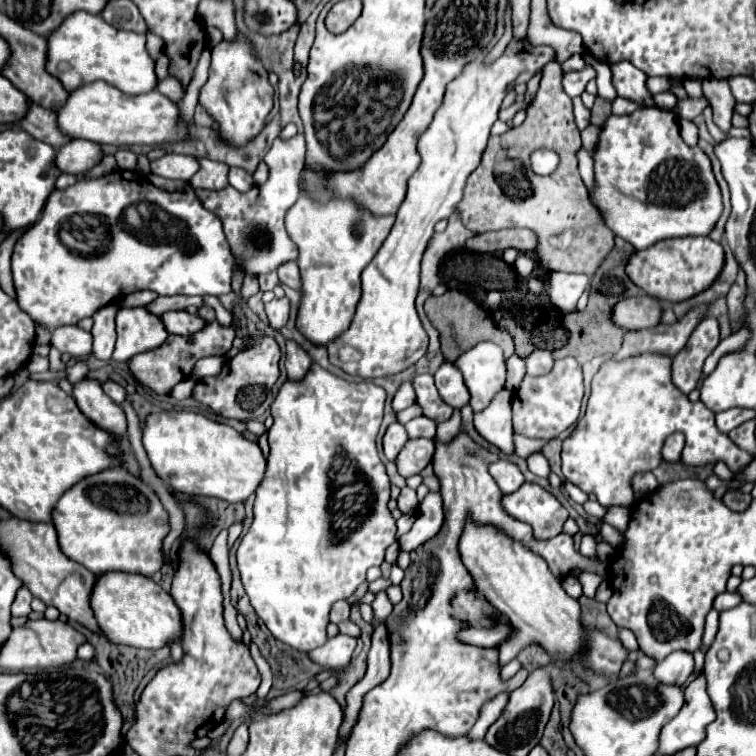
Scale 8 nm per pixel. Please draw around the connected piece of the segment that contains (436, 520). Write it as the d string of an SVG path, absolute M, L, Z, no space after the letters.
M429 492L421 502L421 508L419 508L419 514L417 514L413 528L399 538L401 550L411 552L411 550L419 548L423 542L427 542L429 538L433 538L439 532L441 524L443 524L441 494Z

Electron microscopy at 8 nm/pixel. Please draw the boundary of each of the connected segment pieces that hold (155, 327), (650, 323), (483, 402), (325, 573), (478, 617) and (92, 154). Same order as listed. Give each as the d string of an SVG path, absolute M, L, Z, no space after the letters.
M121 306L117 316L117 344L113 350L115 362L127 362L131 356L157 348L167 338L163 320L147 308Z
M635 296L621 300L613 310L613 320L623 330L655 328L661 322L661 304L653 296Z
M479 342L475 348L463 352L455 364L463 372L475 412L485 410L493 396L505 388L505 358L493 342Z
M311 364L307 374L301 380L285 380L283 386L277 392L277 398L271 404L271 416L273 416L273 426L269 428L269 456L267 456L267 476L263 484L257 488L257 498L255 498L255 520L247 534L241 538L239 550L237 550L237 564L241 572L241 580L245 586L245 592L251 600L251 606L255 608L257 616L265 622L269 632L289 644L291 648L299 652L311 652L313 648L319 648L321 644L327 642L327 624L329 624L329 612L331 606L339 600L347 600L359 584L365 582L365 572L371 566L381 566L385 560L385 550L387 546L397 542L397 524L395 518L391 516L387 502L389 502L389 476L385 472L383 462L379 460L377 448L375 448L375 438L383 420L383 406L385 406L385 390L373 382L347 382L329 370L321 368L319 364Z
M475 582L469 590L459 590L451 598L451 616L467 624L469 628L491 630L495 626L509 624L509 620L505 620L505 616L495 606L489 604L485 594L479 592Z
M73 140L57 152L57 166L67 174L83 174L103 160L101 144L91 140Z

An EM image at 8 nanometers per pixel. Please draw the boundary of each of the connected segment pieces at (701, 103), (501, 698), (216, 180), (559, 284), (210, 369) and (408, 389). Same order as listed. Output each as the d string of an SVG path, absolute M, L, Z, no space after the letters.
M687 98L687 100L679 100L677 106L679 106L679 110L681 110L681 118L693 120L693 118L699 116L699 114L703 112L703 108L709 106L709 104L707 104L707 100L703 100L703 98L699 98L699 100Z
M499 694L499 696L495 696L495 698L491 698L487 704L483 704L483 708L481 708L481 712L479 712L479 720L475 722L475 726L465 734L467 738L475 738L475 740L481 740L483 736L485 736L485 732L487 732L487 728L499 718L499 714L503 712L503 708L505 708L505 704L507 704L507 698L509 698L509 694Z
M197 158L199 170L191 178L193 188L209 188L209 190L221 190L227 186L227 172L229 166L223 162L215 162L209 158Z
M551 272L549 274L549 298L561 310L577 308L577 300L589 284L589 276L571 274L571 272Z
M205 356L195 364L191 378L201 380L205 376L215 376L215 374L219 374L219 368L223 362L225 362L225 356Z
M405 382L405 384L397 390L397 394L395 394L395 398L393 398L393 408L399 412L399 410L403 410L403 408L409 408L409 406L415 404L415 402L417 402L417 396L415 396L413 384L411 384L411 382Z

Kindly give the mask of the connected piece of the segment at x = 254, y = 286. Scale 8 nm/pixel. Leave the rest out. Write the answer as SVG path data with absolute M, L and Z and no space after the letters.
M246 275L241 287L242 298L248 299L251 296L257 294L259 290L260 290L260 287L259 287L257 276Z

